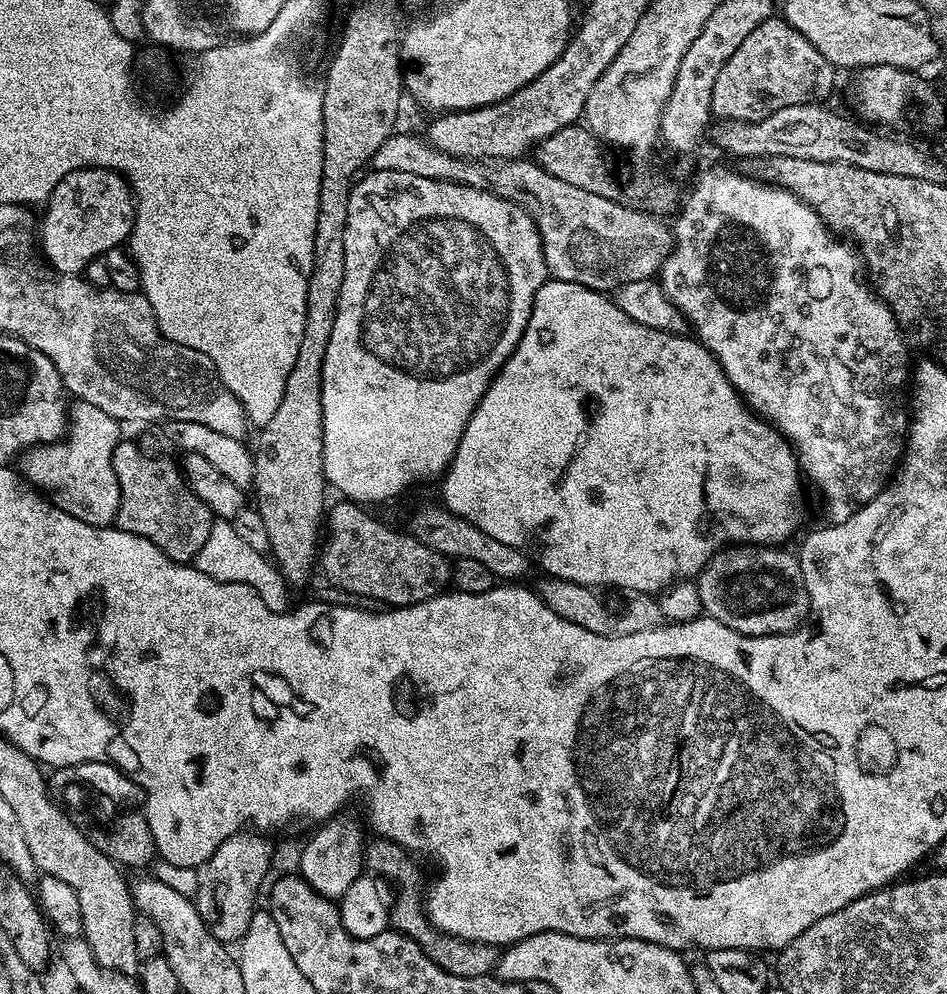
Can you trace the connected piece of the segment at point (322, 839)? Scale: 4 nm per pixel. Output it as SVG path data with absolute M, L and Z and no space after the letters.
M334 818L330 820L328 823L325 823L323 826L317 827L320 828L316 833L313 834L312 837L309 838L308 841L304 844L304 849L300 852L300 868L298 868L299 875L303 876L304 881L310 885L310 887L319 894L319 896L325 896L328 900L336 902L339 901L341 896L346 894L346 890L350 890L350 886L354 886L354 882L362 875L365 871L364 867L364 849L366 847L366 835L364 836L365 829L362 827L360 829L360 824L356 820L340 820L344 818Z

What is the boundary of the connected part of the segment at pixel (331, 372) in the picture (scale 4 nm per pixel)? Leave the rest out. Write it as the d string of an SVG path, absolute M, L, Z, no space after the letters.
M375 170L369 171L369 176L361 175L352 185L350 194L350 206L346 214L346 274L342 278L342 294L338 298L338 310L334 318L334 330L330 334L330 340L326 346L326 354L322 362L322 388L320 398L322 400L322 446L324 447L324 479L329 485L332 484L341 493L343 499L353 501L361 506L372 506L379 500L388 500L396 496L415 476L436 476L447 469L452 463L454 454L458 450L458 442L466 430L466 422L474 414L482 394L486 394L488 384L497 374L497 370L510 358L510 354L518 346L522 334L528 325L528 319L534 306L536 289L544 285L549 279L550 273L544 263L544 241L540 239L540 231L536 229L536 222L524 211L510 200L504 200L501 196L495 196L493 192L485 192L483 188L471 188L465 184L455 184L449 180L435 180L434 178L420 178L418 174L404 176L398 170Z

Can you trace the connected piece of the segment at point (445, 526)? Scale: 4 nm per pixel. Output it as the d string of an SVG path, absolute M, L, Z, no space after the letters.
M439 503L436 504L428 504L413 514L411 535L422 541L428 548L441 552L443 556L474 558L477 562L483 562L490 569L490 574L496 576L497 581L523 581L520 579L527 574L528 564L530 568L530 558L525 552L514 546L506 546L506 542L498 542L498 538L490 538L490 534L478 530L478 526L474 526L469 520L455 516L449 508L443 507Z

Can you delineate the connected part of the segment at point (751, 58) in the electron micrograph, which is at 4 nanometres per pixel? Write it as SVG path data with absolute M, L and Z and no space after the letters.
M773 16L752 30L724 64L712 92L711 113L717 119L760 121L786 106L824 100L837 76L833 65L819 54L800 31Z

